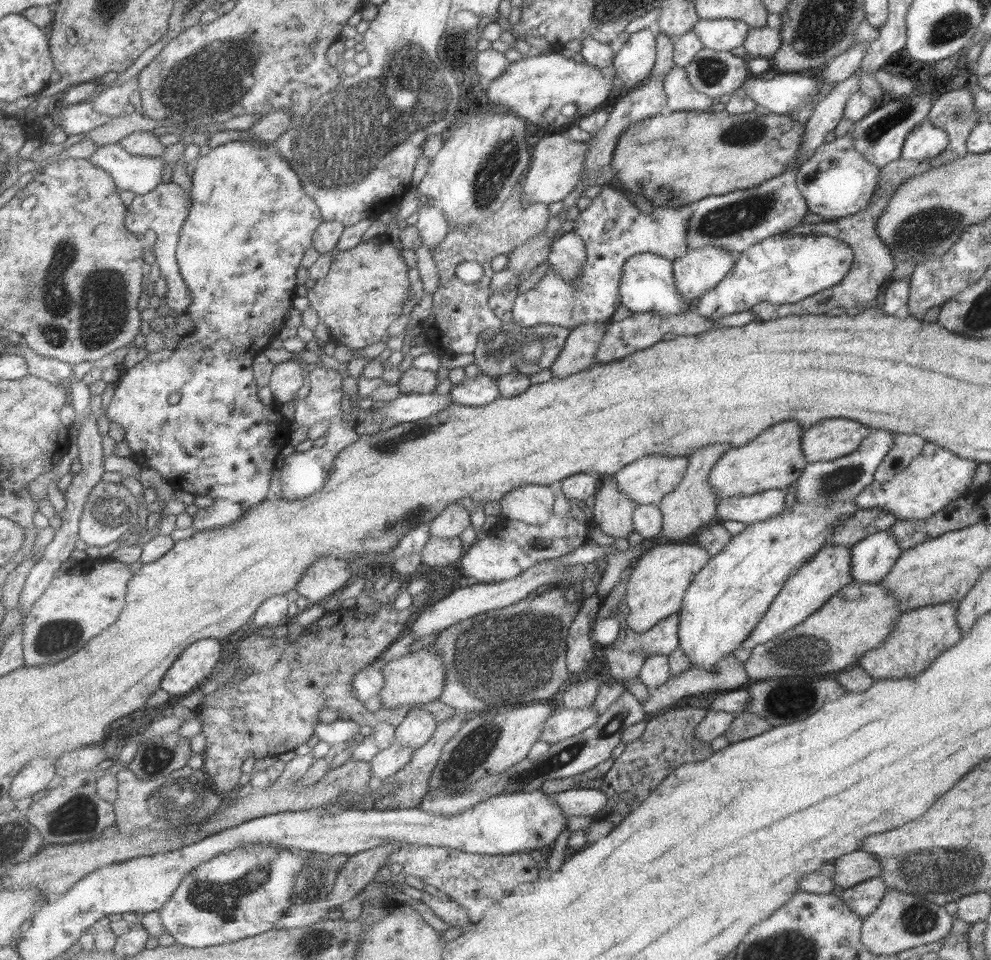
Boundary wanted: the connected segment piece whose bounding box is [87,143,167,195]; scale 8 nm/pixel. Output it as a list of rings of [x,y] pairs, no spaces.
[[[120,143],[107,144],[105,147],[98,146],[97,151],[87,160],[93,162],[97,168],[103,168],[103,170],[110,172],[121,190],[130,190],[135,195],[149,194],[154,191],[163,183],[167,171],[167,162],[163,157],[138,156],[129,153],[123,146],[120,146]]]

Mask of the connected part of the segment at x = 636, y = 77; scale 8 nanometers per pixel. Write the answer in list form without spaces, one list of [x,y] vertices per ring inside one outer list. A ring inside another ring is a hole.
[[[648,28],[639,30],[639,32],[635,32],[623,39],[623,46],[615,54],[611,64],[618,83],[616,88],[618,94],[623,95],[631,91],[635,86],[641,85],[649,78],[656,58],[656,43],[654,39],[653,32],[650,32]]]

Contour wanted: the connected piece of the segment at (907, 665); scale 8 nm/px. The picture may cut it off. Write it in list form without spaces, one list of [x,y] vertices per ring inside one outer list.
[[[945,602],[903,611],[893,623],[887,639],[877,648],[862,654],[857,664],[873,681],[901,679],[919,674],[935,657],[963,637],[955,617],[957,605],[957,602]]]

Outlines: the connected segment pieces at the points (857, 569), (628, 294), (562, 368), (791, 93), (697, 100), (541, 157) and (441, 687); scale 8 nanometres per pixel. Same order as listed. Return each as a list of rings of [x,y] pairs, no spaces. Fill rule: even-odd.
[[[889,530],[877,532],[852,544],[850,577],[857,582],[877,583],[891,571],[901,554]]]
[[[650,252],[630,256],[623,263],[618,290],[621,305],[632,313],[655,311],[666,315],[687,312],[687,306],[682,300],[683,297],[679,297],[679,293],[675,289],[672,261]]]
[[[611,320],[607,323],[589,323],[578,326],[570,332],[565,348],[561,352],[560,357],[555,361],[555,364],[550,368],[552,376],[555,378],[567,378],[568,376],[590,370],[596,362],[596,352],[600,347],[600,343],[610,326]]]
[[[803,72],[780,73],[771,80],[760,76],[747,78],[741,88],[755,104],[765,106],[771,113],[785,115],[817,94],[819,86],[819,78]]]
[[[673,66],[663,81],[666,96],[665,111],[698,111],[709,110],[712,98],[696,92],[687,81],[685,68]]]
[[[566,133],[547,135],[535,145],[533,160],[522,181],[522,203],[527,208],[530,204],[553,204],[564,201],[580,185],[585,162],[589,154],[589,144],[569,139]]]
[[[431,646],[385,663],[382,671],[385,675],[385,686],[378,694],[382,707],[399,708],[404,705],[413,707],[433,700],[441,700],[446,688],[447,675],[444,660],[440,654],[431,649]]]

